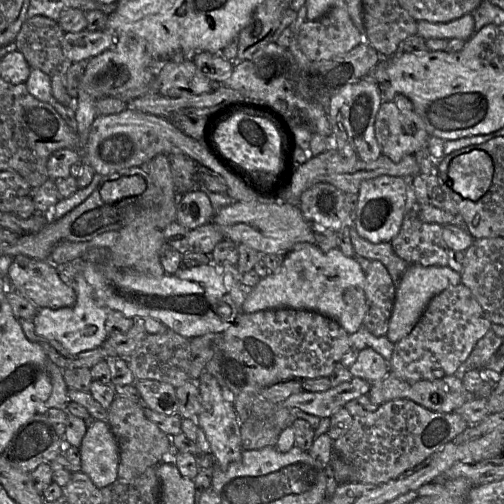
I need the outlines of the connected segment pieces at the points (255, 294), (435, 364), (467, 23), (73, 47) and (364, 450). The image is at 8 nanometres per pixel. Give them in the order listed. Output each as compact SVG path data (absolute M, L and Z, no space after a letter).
M297 244L285 255L282 266L252 289L243 304L244 313L280 308L302 309L319 312L338 322L348 333L356 333L363 325L367 313L366 274L355 258L345 256L338 248L323 251L315 244Z
M461 283L449 287L429 301L410 334L395 344L391 373L409 382L455 375L491 326L492 322L467 286Z
M466 14L461 18L447 23L430 23L417 21L417 35L425 40L428 39L462 39L469 40L475 33L474 18L472 14Z
M105 30L65 33L61 41L63 53L72 63L87 62L113 44L112 34Z
M395 399L379 405L374 412L354 417L350 429L333 442L334 457L351 468L350 482L382 484L398 478L426 460L446 443L453 441L468 425L456 411L435 412L409 399Z

